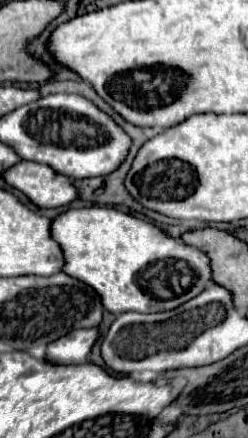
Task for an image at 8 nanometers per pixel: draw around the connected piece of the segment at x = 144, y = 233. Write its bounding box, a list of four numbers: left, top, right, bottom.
[51,206,213,314]

